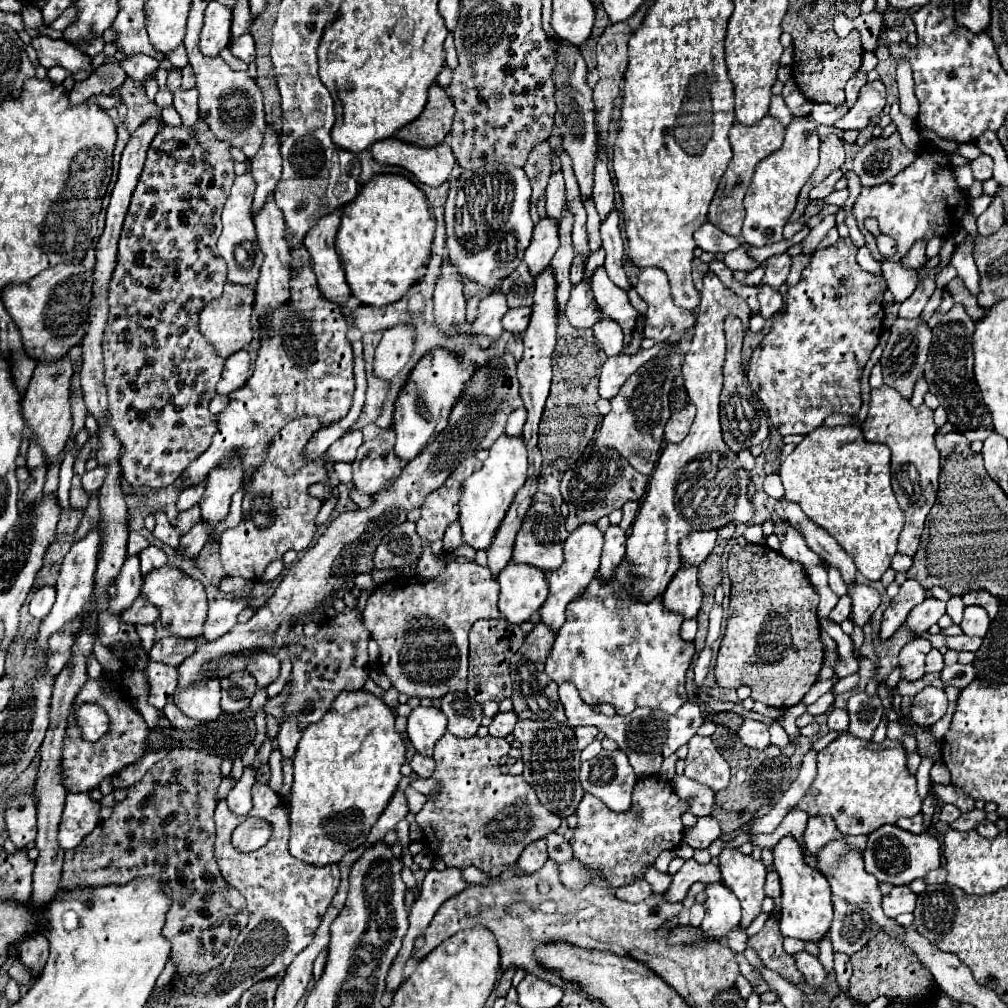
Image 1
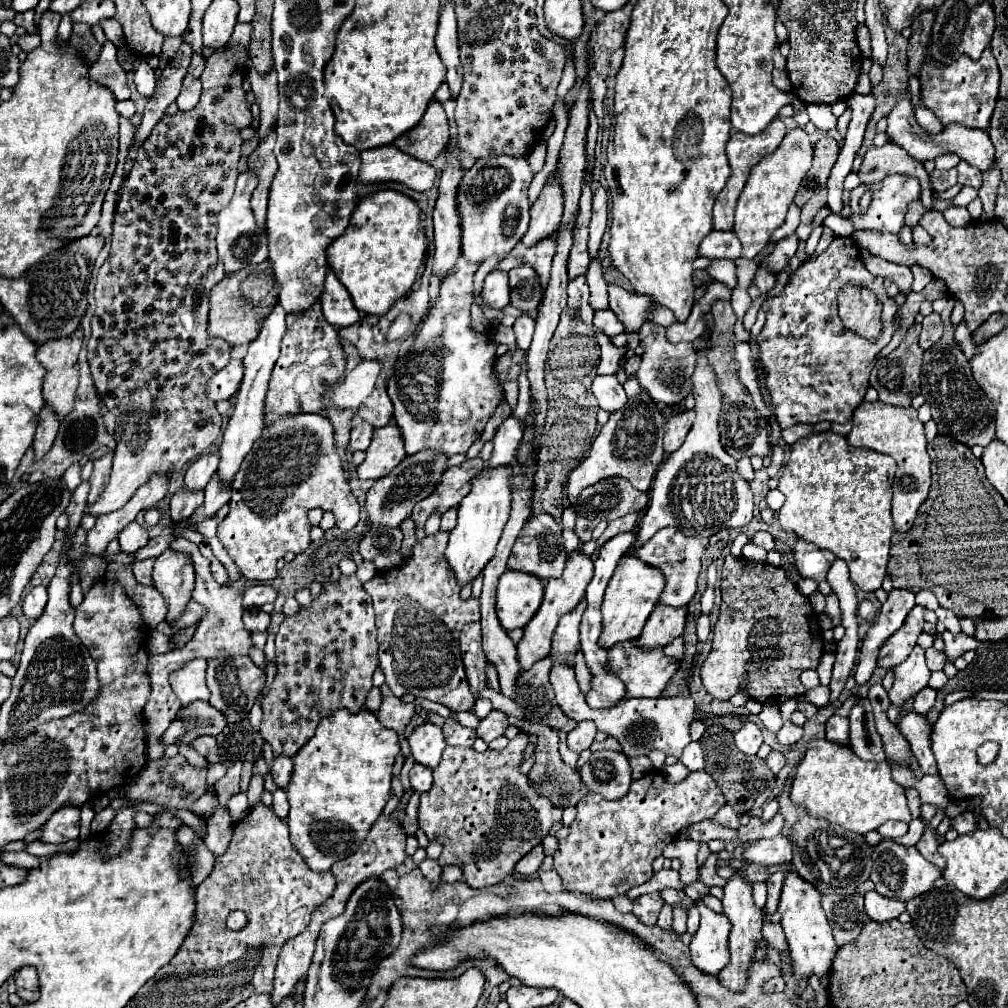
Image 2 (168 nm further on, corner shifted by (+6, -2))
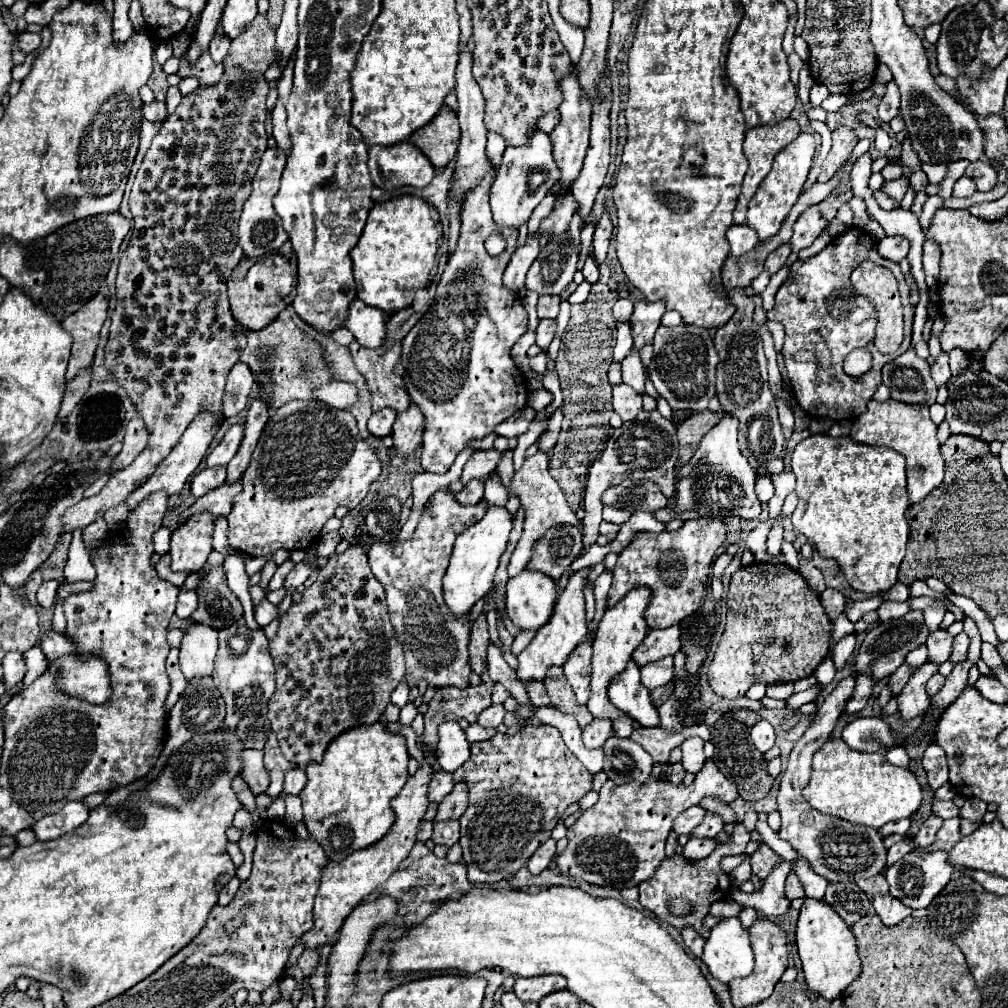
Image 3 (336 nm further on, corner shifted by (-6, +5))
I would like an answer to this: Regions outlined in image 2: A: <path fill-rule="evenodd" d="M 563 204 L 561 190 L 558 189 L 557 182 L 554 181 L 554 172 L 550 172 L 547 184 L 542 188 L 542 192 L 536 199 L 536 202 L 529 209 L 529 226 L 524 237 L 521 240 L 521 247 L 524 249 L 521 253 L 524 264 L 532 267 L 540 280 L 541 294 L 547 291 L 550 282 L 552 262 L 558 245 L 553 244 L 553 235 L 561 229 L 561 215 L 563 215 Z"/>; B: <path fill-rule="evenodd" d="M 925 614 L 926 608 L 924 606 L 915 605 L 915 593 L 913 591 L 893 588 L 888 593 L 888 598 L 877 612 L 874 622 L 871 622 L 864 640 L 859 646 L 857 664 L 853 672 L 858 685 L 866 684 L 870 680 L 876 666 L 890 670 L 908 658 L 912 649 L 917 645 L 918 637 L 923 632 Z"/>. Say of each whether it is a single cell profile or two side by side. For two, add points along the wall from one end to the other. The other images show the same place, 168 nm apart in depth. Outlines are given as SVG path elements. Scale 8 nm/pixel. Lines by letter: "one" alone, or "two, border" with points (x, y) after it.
A: two, border (550, 238), (545, 238), (536, 246), (524, 250)
B: two, border (915, 606), (907, 613), (902, 624), (879, 649), (877, 665)

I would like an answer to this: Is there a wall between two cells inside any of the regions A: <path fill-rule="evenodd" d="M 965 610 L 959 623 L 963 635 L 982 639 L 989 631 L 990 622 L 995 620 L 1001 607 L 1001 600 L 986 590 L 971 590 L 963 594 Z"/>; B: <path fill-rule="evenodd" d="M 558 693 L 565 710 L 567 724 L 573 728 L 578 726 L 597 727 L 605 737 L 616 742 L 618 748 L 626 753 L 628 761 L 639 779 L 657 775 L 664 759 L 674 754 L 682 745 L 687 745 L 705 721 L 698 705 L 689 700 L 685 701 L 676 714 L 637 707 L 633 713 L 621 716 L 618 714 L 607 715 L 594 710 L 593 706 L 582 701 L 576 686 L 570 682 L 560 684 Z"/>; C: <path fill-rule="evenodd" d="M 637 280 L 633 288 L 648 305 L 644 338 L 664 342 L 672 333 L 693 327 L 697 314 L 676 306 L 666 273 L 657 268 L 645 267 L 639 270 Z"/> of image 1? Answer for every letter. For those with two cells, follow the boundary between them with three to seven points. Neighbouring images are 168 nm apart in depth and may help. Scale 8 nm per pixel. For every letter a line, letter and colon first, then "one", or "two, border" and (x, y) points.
A: two, border (965, 607), (972, 604), (980, 605), (991, 621)
B: one
C: one

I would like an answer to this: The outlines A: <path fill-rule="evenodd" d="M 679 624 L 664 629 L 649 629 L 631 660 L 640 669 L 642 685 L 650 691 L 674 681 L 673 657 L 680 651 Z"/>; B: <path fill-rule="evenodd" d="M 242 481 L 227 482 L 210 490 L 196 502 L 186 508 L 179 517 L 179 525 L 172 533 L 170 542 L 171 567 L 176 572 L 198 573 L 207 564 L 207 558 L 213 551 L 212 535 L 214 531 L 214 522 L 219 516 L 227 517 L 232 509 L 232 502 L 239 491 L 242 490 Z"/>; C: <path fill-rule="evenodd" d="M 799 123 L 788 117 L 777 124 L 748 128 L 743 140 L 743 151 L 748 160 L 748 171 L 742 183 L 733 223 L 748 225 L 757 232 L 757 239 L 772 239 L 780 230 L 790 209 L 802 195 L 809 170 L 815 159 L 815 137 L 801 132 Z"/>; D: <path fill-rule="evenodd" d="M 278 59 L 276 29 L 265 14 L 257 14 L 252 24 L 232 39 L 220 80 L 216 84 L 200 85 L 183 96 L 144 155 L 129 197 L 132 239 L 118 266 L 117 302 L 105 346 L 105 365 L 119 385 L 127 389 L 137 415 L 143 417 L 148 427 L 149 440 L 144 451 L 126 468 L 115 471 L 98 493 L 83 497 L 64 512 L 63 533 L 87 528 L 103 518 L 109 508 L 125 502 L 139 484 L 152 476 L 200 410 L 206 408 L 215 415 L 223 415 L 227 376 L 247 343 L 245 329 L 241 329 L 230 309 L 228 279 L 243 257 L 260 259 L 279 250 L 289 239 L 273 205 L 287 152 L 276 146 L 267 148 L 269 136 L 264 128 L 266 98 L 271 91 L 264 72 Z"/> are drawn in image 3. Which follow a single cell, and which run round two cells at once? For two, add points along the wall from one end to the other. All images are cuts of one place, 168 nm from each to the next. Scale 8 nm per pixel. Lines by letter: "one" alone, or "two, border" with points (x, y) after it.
A: two, border (672, 657), (668, 655), (654, 662), (646, 663), (640, 669)
B: two, border (215, 518), (208, 510), (203, 510), (192, 514), (179, 523)
C: two, border (801, 132), (773, 158), (769, 171), (749, 200), (744, 223)
D: two, border (267, 148), (252, 176), (251, 190), (243, 203), (238, 220), (237, 241), (245, 256)

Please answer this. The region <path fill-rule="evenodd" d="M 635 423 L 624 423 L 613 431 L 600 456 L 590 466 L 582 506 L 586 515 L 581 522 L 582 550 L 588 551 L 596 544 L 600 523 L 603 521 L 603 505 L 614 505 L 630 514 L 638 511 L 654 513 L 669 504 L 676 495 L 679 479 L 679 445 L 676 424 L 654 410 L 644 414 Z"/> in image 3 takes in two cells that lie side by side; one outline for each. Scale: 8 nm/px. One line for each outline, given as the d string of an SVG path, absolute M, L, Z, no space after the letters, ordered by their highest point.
M658 410L644 414L644 417L646 417L646 422L642 422L643 419L640 419L635 423L624 423L621 428L614 430L612 437L605 444L604 450L590 466L583 492L582 506L586 515L581 520L581 553L585 553L597 543L596 538L599 536L600 523L603 521L603 503L601 500L604 491L608 488L622 484L627 479L647 479L656 482L662 489L664 496L670 501L676 495L676 485L679 479L678 469L680 467L676 424L663 418Z
M627 479L604 491L601 503L614 505L630 514L638 511L654 513L665 508L671 501L664 496L656 482L647 479Z

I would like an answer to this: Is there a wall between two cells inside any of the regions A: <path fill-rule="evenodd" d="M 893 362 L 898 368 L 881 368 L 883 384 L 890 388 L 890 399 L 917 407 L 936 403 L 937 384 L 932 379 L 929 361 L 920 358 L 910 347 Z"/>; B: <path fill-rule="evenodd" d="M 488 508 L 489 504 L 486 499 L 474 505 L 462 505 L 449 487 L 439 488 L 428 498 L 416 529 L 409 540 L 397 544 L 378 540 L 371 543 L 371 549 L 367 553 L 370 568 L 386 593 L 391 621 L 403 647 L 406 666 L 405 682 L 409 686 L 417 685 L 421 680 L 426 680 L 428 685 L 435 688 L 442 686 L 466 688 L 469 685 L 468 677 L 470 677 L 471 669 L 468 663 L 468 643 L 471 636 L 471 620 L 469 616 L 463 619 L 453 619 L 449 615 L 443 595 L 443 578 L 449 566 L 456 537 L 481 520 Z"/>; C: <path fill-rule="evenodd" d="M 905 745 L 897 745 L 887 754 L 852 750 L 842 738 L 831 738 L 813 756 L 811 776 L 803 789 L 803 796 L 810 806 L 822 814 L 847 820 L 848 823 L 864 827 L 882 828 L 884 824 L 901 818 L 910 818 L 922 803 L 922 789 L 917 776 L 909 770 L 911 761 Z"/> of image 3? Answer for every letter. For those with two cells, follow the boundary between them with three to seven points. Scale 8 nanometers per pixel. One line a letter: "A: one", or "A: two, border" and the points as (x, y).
A: one
B: one
C: two, border (885, 755), (894, 765), (908, 768)

